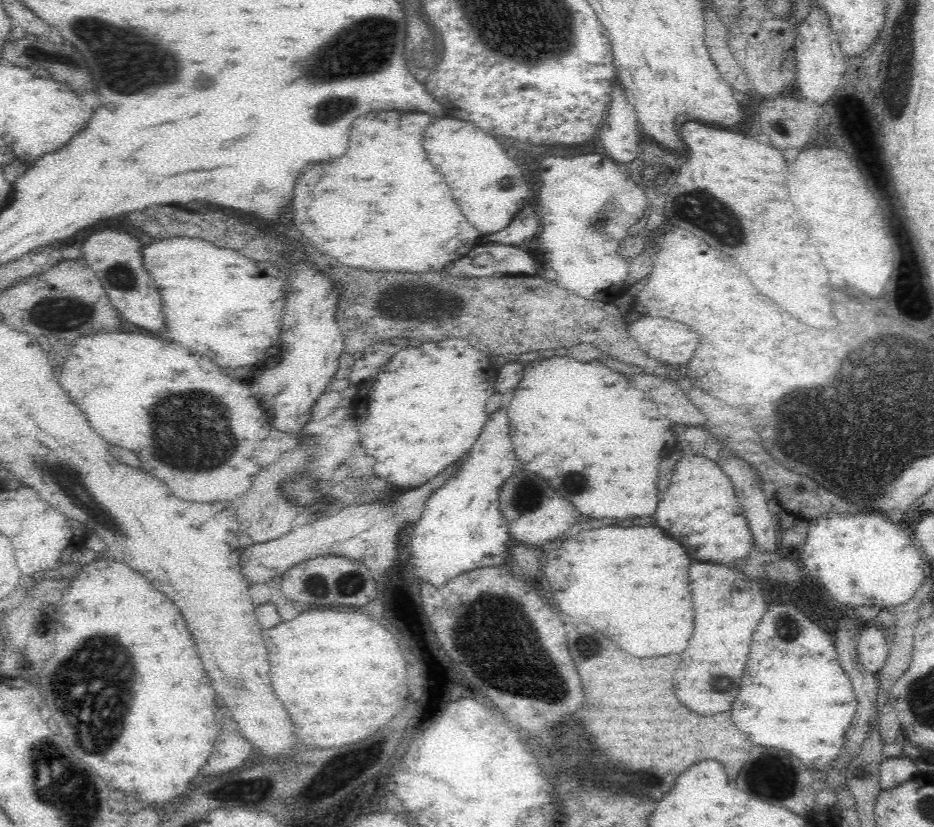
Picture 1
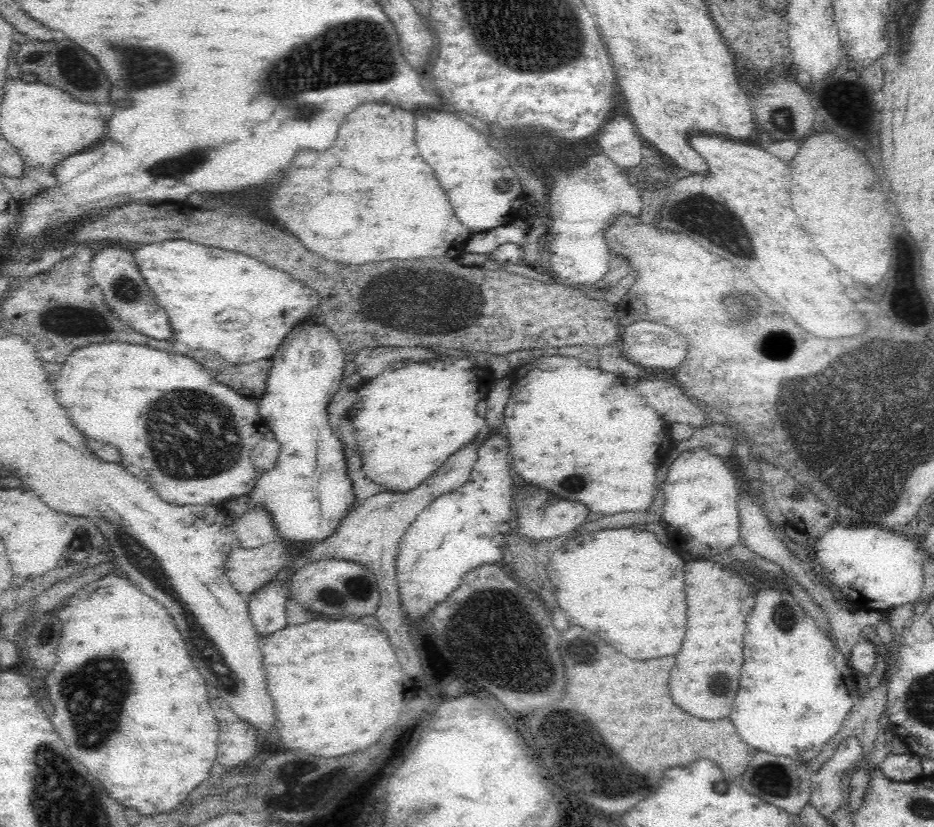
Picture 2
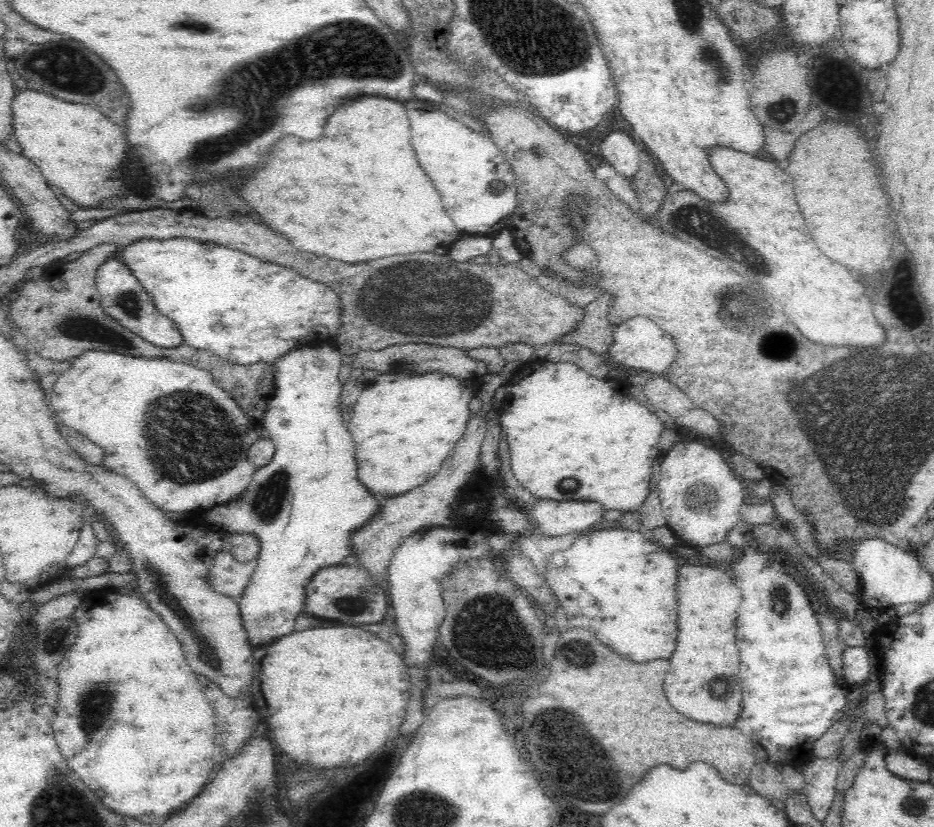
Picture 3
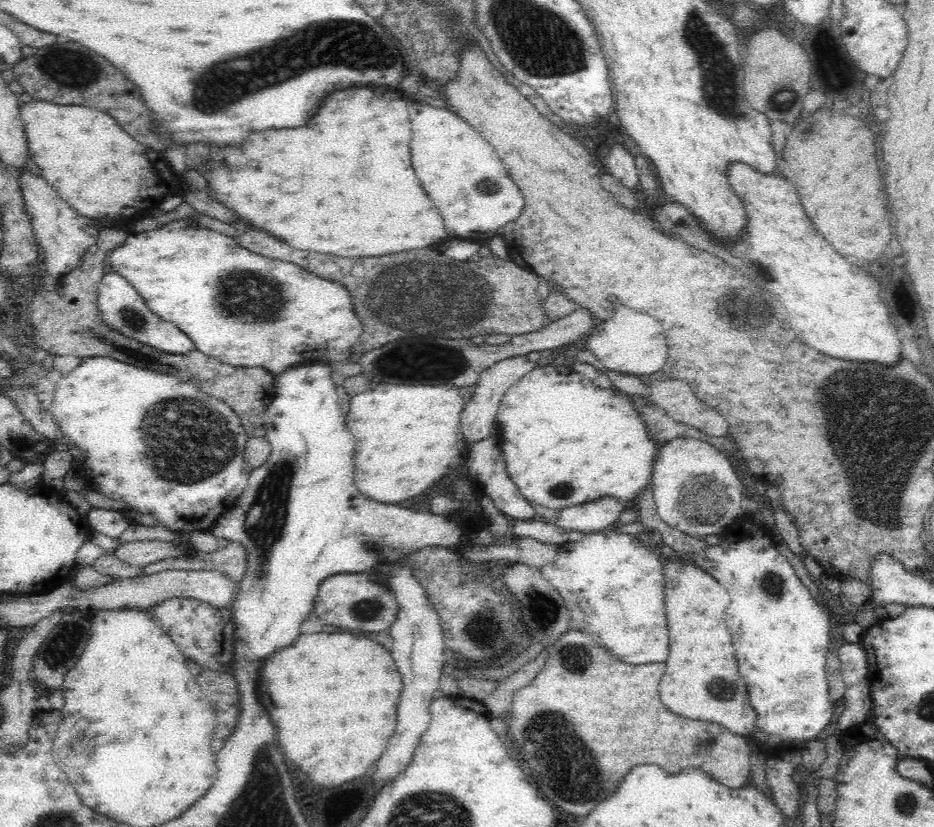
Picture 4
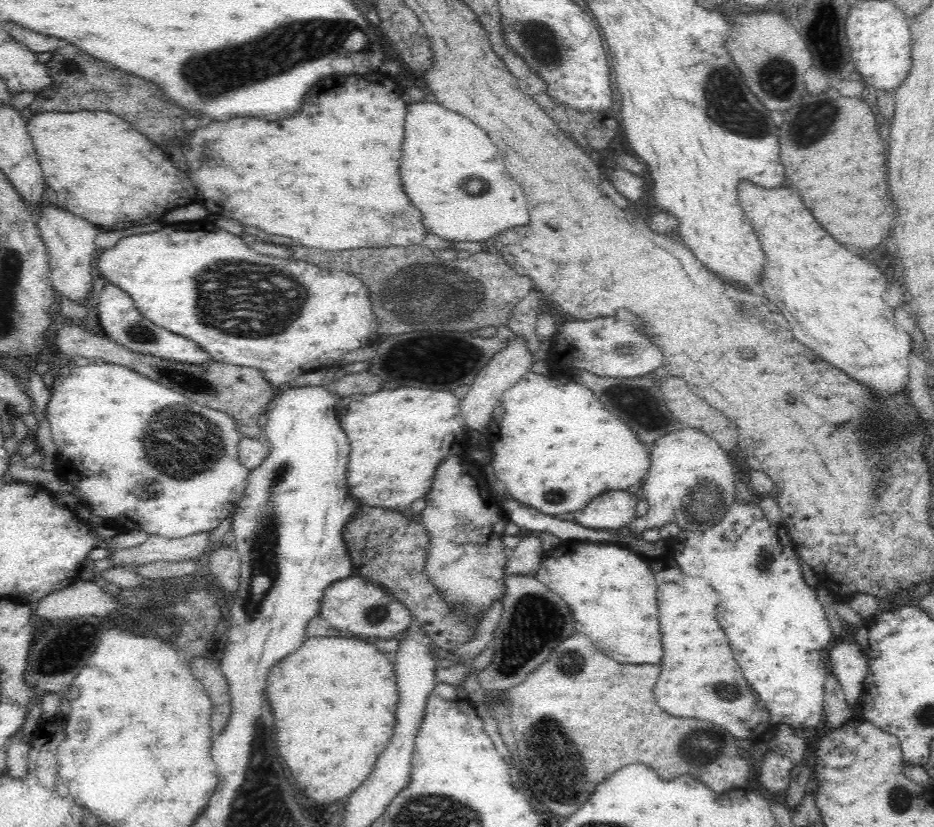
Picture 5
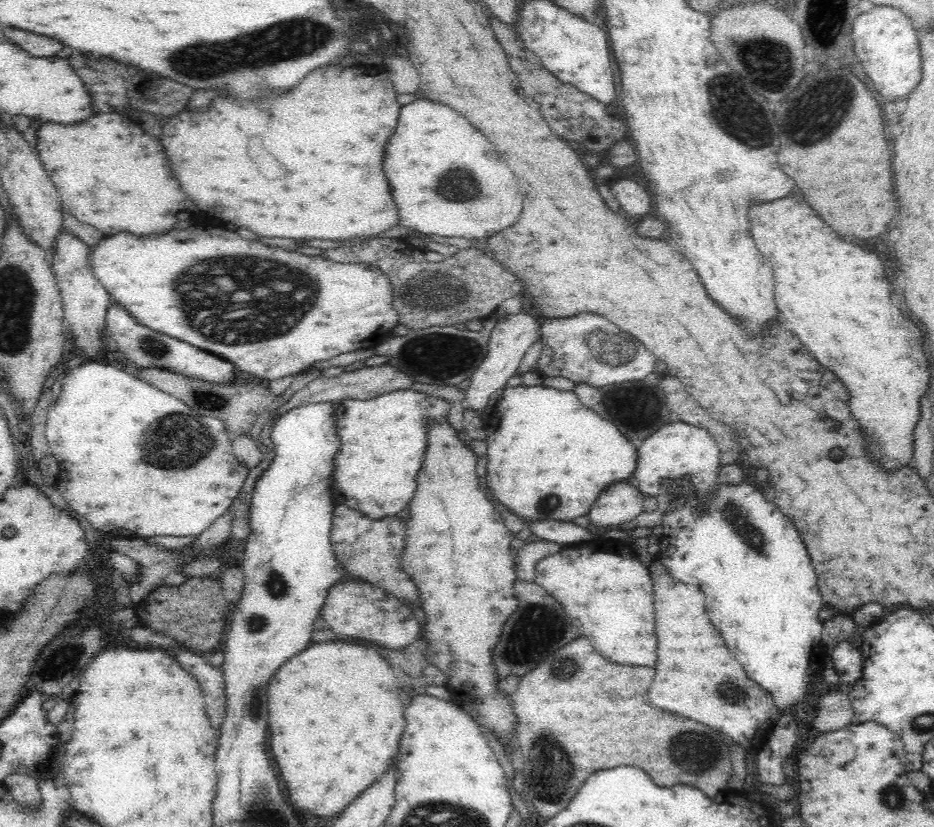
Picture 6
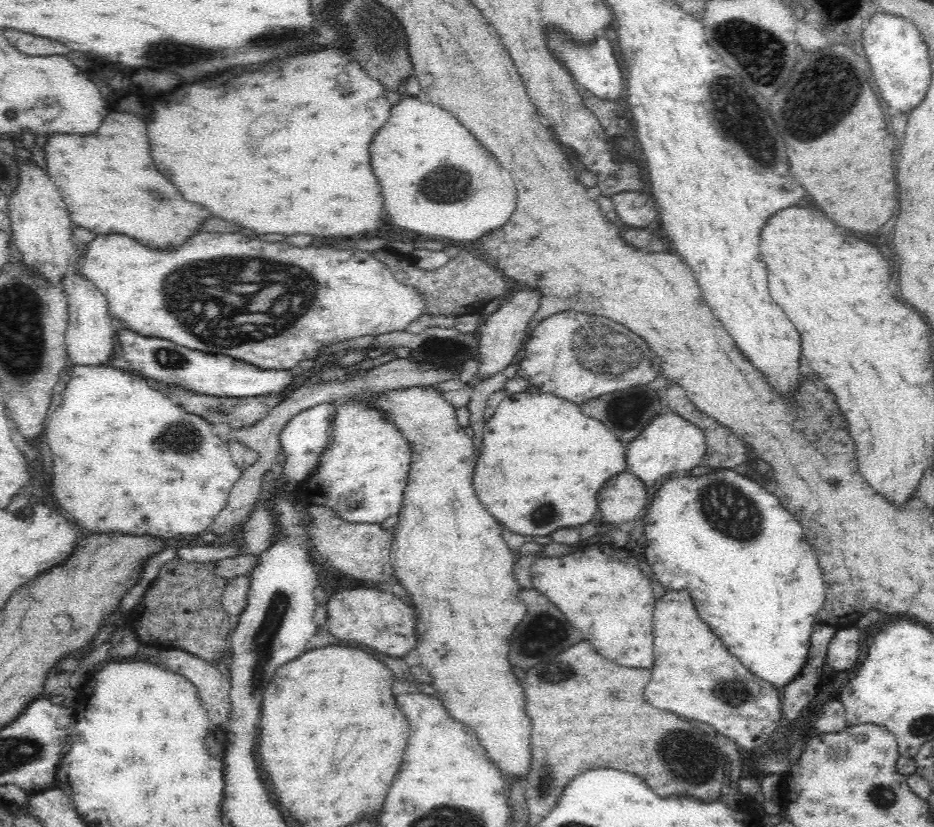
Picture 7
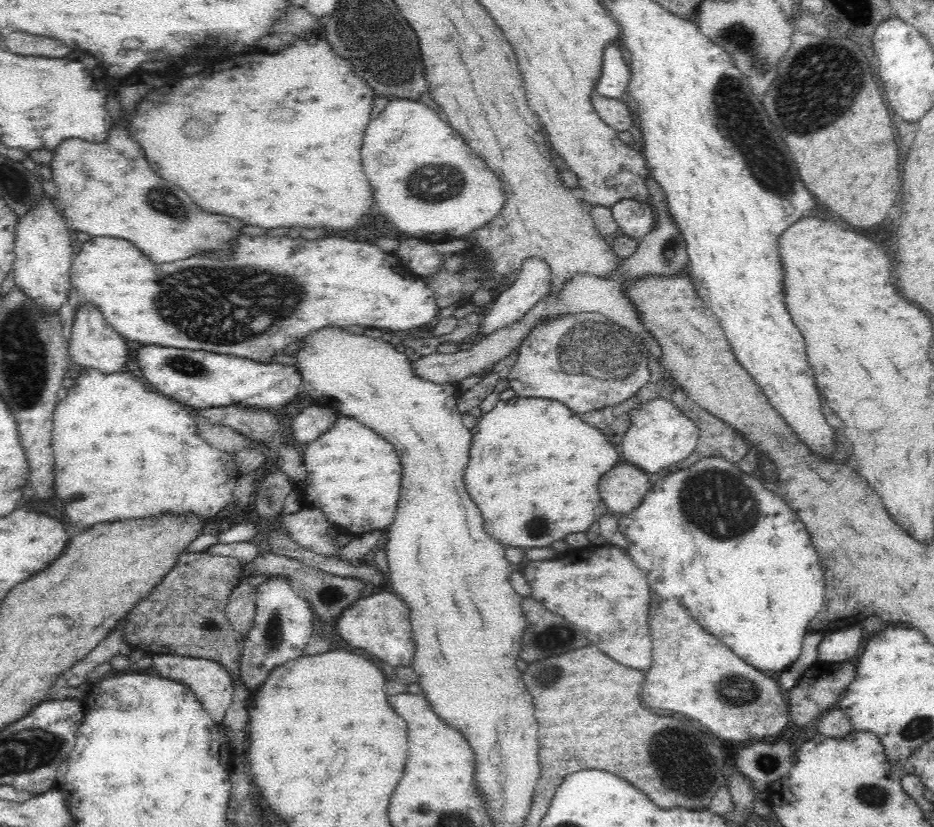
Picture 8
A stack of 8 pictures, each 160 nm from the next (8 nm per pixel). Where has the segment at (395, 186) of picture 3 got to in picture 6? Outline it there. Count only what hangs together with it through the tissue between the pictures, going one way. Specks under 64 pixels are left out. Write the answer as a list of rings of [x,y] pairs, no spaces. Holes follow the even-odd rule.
[[[330,64],[310,72],[292,92],[280,98],[268,98],[260,104],[240,104],[218,96],[208,112],[182,112],[164,124],[160,142],[182,190],[192,198],[194,204],[198,204],[202,212],[220,208],[222,220],[230,220],[236,226],[268,238],[374,238],[398,226],[398,208],[382,172],[384,146],[396,132],[396,122],[402,108],[396,102],[396,94],[393,82],[384,72],[376,74],[370,68],[344,68]],[[252,136],[260,138],[260,144],[268,144],[272,156],[260,156],[260,152],[256,152],[254,162],[248,156]]]

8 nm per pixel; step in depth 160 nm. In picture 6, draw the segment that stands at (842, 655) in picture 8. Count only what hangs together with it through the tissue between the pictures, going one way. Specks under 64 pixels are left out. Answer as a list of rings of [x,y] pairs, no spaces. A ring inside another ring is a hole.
[[[846,640],[838,644],[830,653],[834,670],[838,675],[837,688],[852,688],[856,686],[856,680],[862,677],[862,656],[858,650]]]

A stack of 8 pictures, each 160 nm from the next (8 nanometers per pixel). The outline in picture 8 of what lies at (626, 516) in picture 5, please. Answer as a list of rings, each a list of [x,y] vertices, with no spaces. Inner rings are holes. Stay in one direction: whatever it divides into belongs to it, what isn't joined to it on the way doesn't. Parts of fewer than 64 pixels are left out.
[[[624,461],[600,480],[600,496],[614,514],[630,514],[650,489],[648,474]]]

